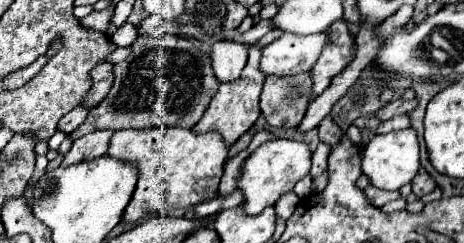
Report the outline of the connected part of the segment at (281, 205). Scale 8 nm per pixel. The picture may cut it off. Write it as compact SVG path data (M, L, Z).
M289 192L289 194L283 194L283 198L275 204L275 210L277 210L277 216L287 220L293 212L295 212L295 206L299 204L299 198L295 192Z

